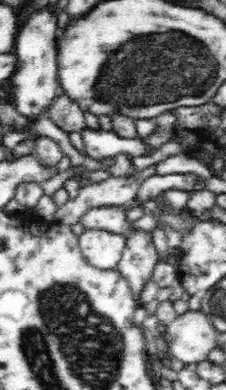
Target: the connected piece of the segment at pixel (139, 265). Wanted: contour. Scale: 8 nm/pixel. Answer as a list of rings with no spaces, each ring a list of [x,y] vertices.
[[[141,228],[129,231],[124,237],[124,247],[116,269],[130,282],[138,305],[141,288],[160,261],[160,254],[152,239],[152,233]]]

